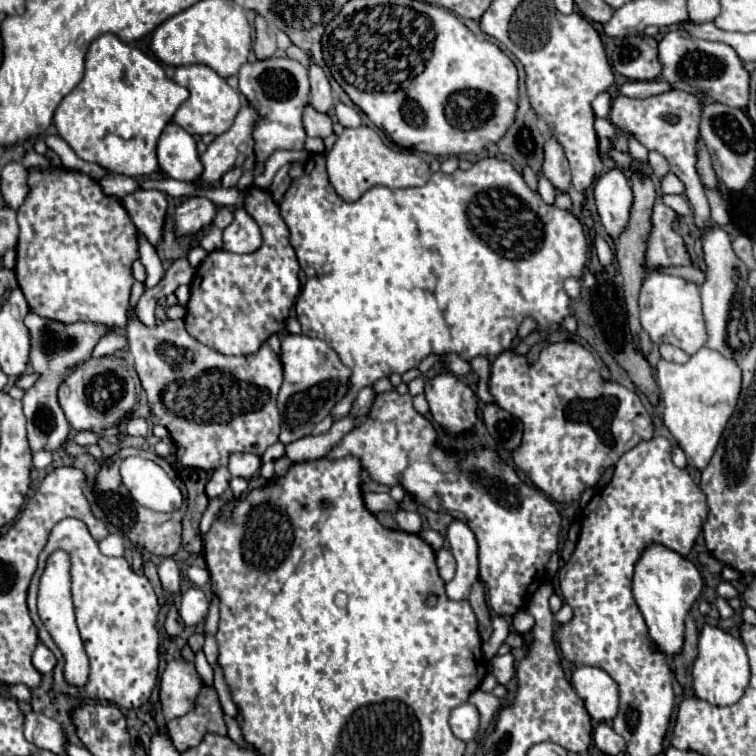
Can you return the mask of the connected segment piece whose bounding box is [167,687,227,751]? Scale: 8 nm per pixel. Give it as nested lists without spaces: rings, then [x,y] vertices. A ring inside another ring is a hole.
[[[205,687],[197,697],[197,707],[189,711],[189,715],[171,719],[167,727],[179,751],[195,747],[201,741],[201,735],[205,735],[205,731],[227,735],[227,727],[223,723],[223,711],[215,689]]]

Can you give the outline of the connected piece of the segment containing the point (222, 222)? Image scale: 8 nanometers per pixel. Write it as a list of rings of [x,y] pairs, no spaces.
[[[219,207],[219,209],[217,209],[217,215],[215,215],[215,219],[213,219],[213,225],[219,227],[219,229],[225,229],[231,221],[233,221],[233,213],[231,213],[227,207]]]

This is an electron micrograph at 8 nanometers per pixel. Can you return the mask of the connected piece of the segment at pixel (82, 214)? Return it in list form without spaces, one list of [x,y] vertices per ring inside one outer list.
[[[29,171],[29,187],[31,193],[25,199],[25,203],[17,209],[17,221],[19,221],[19,241],[17,241],[17,263],[15,263],[15,275],[19,281],[19,287],[29,303],[29,309],[35,315],[41,315],[45,319],[53,319],[59,323],[95,323],[95,325],[105,325],[111,327],[115,333],[123,333],[125,331],[125,323],[127,323],[127,305],[129,305],[129,291],[133,285],[133,273],[131,273],[131,263],[137,259],[137,241],[135,241],[135,233],[137,227],[133,225],[133,221],[129,219],[127,211],[121,207],[119,199],[107,197],[101,193],[101,189],[97,187],[97,183],[93,183],[93,179],[89,179],[87,175],[81,175],[79,171]]]

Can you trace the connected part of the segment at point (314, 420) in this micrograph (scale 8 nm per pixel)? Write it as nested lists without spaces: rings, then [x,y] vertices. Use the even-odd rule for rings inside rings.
[[[285,335],[281,339],[281,363],[283,363],[283,385],[279,391],[277,407],[281,413],[281,435],[279,441],[289,445],[305,435],[323,421],[331,409],[347,395],[351,369],[345,367],[337,353],[321,339],[305,335]]]

